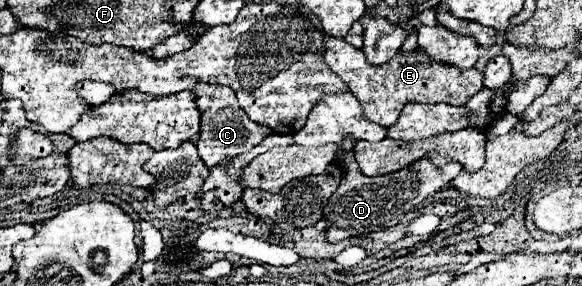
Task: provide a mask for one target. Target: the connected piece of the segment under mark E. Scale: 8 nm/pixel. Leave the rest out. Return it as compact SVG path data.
M325 36L325 64L349 86L353 96L359 100L365 118L385 128L393 126L401 114L401 108L409 102L425 102L425 104L451 104L463 106L483 88L483 72L457 70L447 64L431 62L423 52L399 52L393 60L383 66L369 66L365 54L343 38Z

